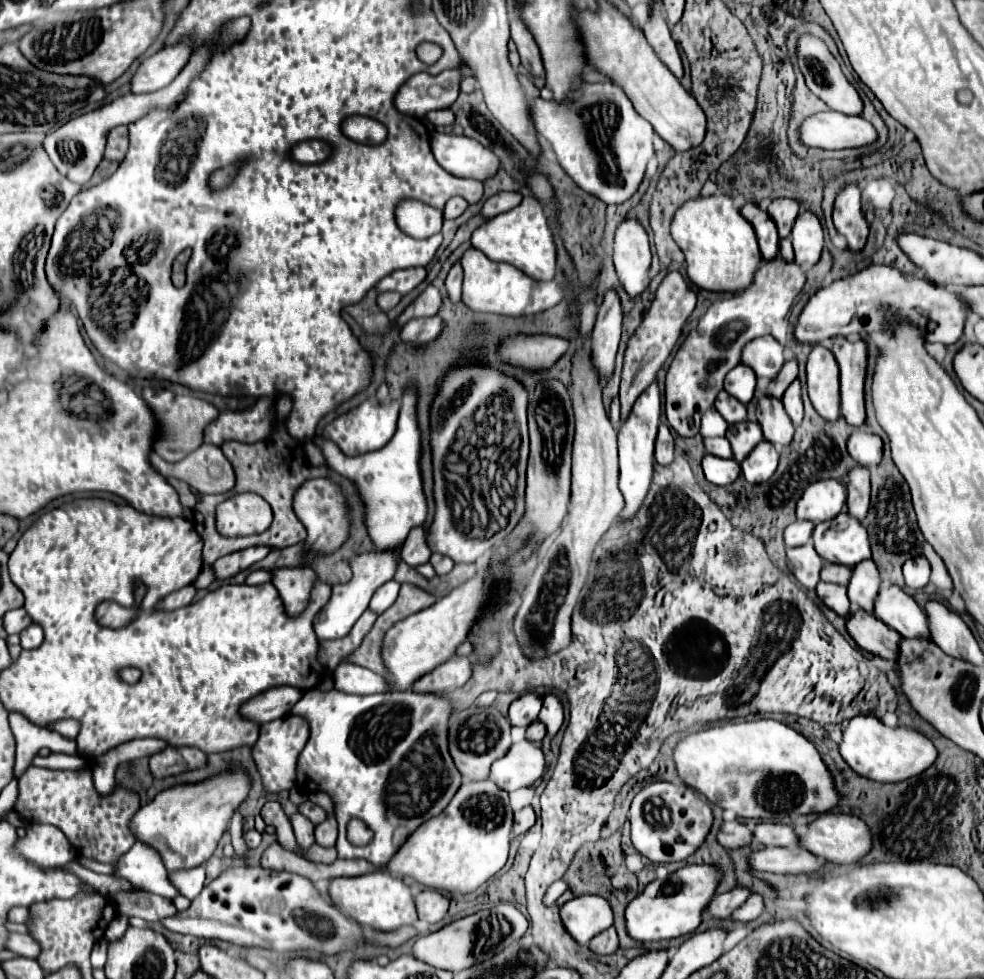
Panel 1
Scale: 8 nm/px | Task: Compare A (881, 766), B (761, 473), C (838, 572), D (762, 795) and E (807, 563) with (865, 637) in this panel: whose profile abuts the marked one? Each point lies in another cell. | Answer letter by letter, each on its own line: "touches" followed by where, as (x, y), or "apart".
A: apart
B: apart
C: apart
D: apart
E: apart

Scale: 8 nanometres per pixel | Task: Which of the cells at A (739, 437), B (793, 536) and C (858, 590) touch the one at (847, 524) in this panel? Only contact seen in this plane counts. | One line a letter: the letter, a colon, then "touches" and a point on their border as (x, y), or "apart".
A: apart
B: touches (811, 533)
C: touches (861, 561)

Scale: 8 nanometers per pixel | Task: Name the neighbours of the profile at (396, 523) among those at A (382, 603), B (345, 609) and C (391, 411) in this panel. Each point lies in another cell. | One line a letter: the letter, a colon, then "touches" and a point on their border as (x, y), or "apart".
A: apart
B: touches (387, 551)
C: touches (358, 454)

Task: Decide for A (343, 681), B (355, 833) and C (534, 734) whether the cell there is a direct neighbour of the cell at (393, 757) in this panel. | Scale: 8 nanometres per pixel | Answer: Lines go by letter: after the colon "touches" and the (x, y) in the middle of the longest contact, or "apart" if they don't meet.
A: touches (359, 694)
B: touches (366, 827)
C: apart

